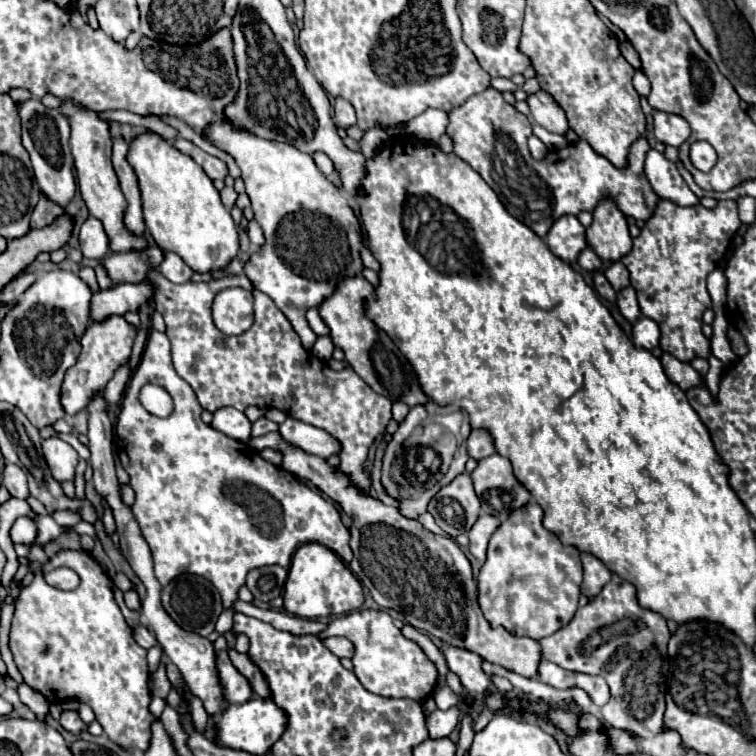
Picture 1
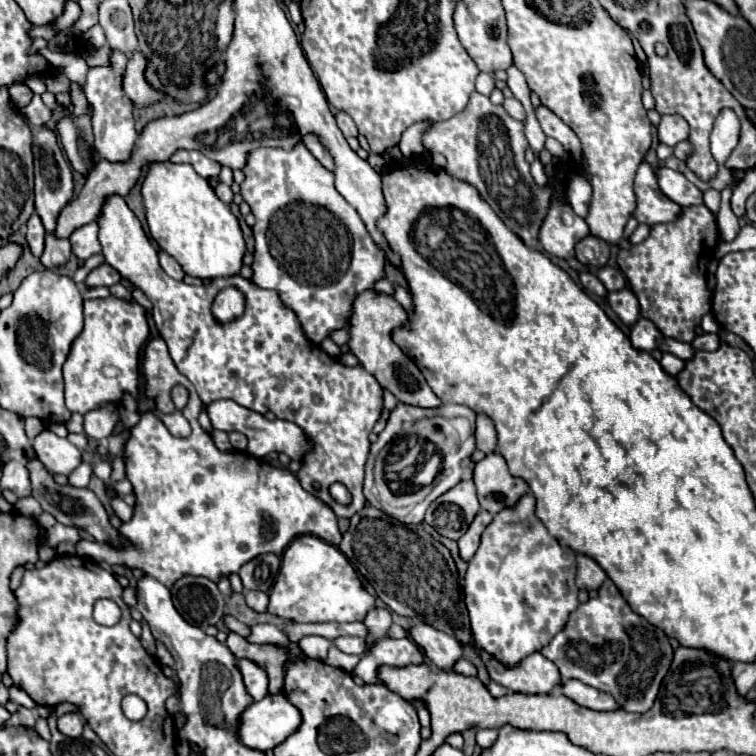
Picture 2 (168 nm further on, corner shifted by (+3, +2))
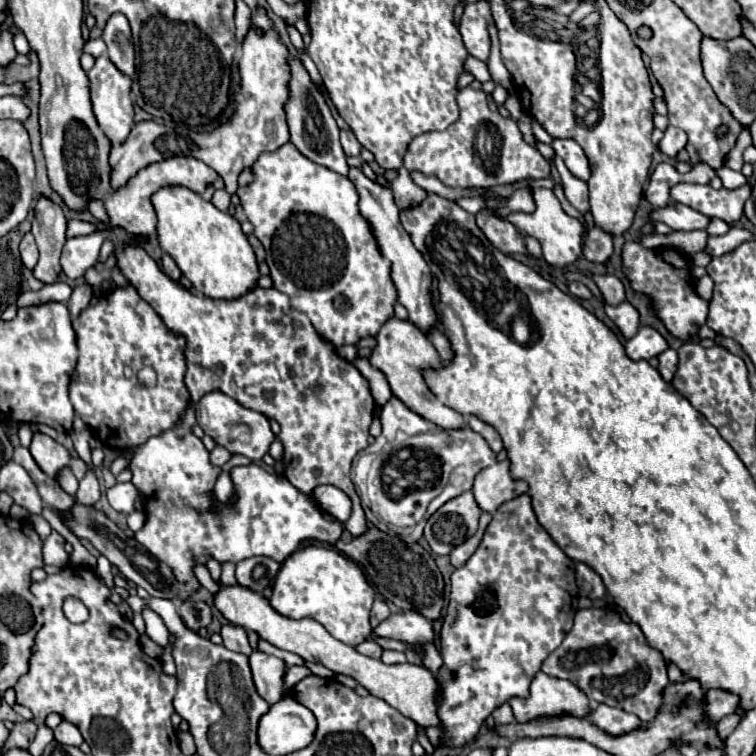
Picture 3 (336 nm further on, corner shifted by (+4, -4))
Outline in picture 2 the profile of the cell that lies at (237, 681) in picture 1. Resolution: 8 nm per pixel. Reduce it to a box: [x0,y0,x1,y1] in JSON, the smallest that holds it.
[238,660,268,700]

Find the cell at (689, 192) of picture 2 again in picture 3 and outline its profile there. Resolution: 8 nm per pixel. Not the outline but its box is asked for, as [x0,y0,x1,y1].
[671,184,751,224]

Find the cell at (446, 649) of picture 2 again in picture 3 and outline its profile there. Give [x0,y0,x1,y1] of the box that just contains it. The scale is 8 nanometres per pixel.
[371,610,433,650]

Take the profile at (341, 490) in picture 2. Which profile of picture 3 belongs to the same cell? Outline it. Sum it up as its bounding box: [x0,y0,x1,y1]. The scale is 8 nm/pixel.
[129,406,352,600]

